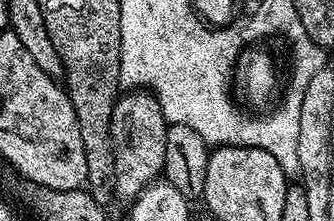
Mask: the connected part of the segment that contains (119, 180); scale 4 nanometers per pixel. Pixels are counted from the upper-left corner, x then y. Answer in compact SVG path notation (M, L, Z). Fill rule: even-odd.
M129 90L118 95L109 122L109 141L113 143L111 188L125 202L136 200L147 185L162 175L169 126L159 110L159 102L148 91Z

